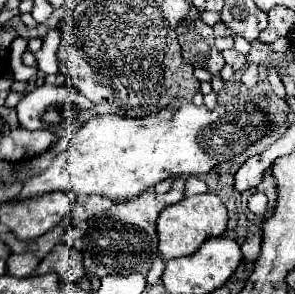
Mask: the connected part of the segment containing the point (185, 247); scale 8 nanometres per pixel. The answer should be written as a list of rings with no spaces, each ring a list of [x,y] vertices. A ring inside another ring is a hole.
[[[206,192],[206,194],[184,198],[182,202],[172,204],[160,212],[160,218],[156,222],[158,250],[166,260],[178,258],[178,256],[190,256],[202,246],[204,240],[208,240],[210,236],[220,236],[226,230],[226,222],[228,222],[228,214],[218,196]]]

